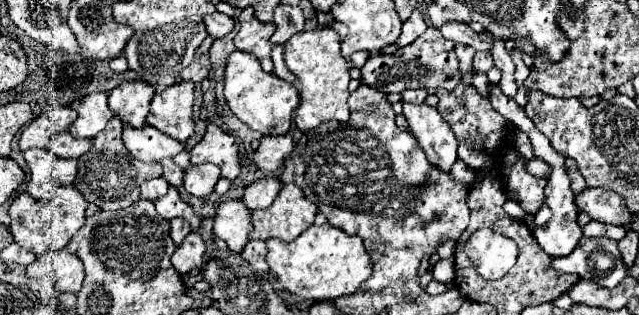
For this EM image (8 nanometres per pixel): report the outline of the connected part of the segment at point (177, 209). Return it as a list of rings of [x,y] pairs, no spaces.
[[[169,187],[167,195],[155,201],[155,209],[157,209],[157,213],[159,213],[163,219],[183,217],[185,221],[189,221],[189,225],[191,225],[193,231],[197,231],[199,225],[201,225],[201,217],[191,211],[191,207],[179,197],[179,193],[177,193],[175,187]]]

